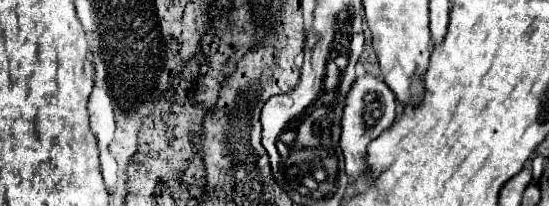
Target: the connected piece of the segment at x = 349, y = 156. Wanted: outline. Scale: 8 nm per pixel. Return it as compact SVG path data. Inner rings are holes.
M368 74L356 78L346 98L344 118L342 118L342 138L340 138L340 148L346 160L346 174L350 178L358 180L368 172L366 148L374 138L378 138L384 130L388 130L394 124L394 120L396 120L396 98L392 90L382 80Z

